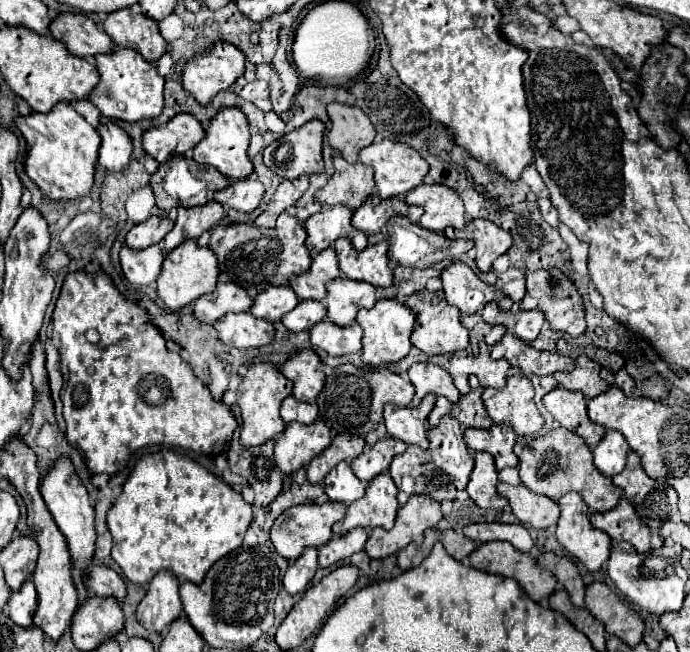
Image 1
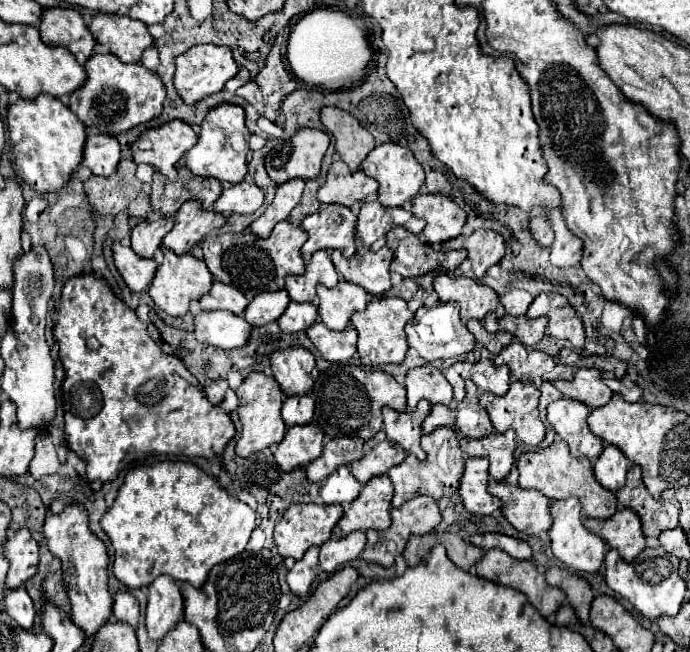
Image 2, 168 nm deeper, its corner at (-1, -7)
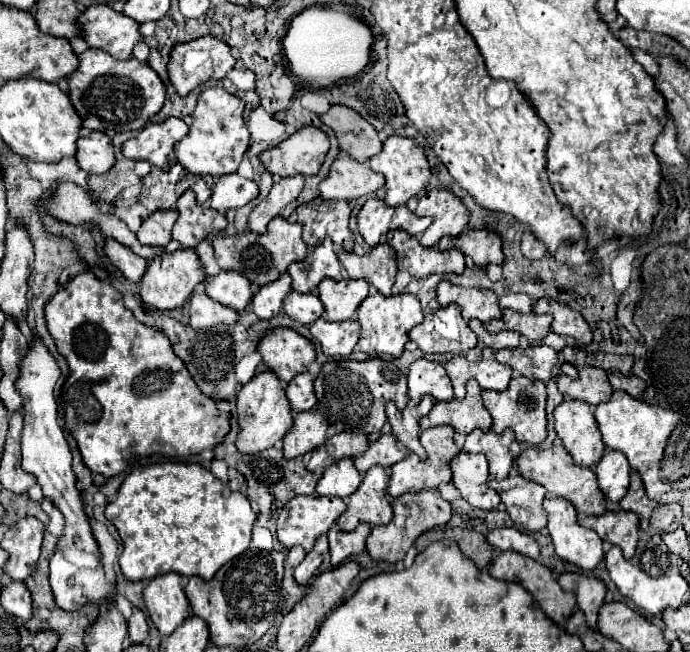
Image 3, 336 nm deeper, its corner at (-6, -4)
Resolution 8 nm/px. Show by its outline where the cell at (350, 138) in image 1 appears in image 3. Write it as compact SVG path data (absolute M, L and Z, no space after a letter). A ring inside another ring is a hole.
M332 105L324 115L320 115L320 119L336 133L340 149L358 163L366 163L370 157L380 153L382 141L378 139L378 133L366 119L356 115L356 111L344 105Z

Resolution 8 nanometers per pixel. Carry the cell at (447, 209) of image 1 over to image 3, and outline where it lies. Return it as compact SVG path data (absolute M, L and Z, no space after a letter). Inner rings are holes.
M432 189L420 197L416 215L430 215L434 223L420 235L424 247L434 247L444 235L456 237L470 221L466 205L446 189Z

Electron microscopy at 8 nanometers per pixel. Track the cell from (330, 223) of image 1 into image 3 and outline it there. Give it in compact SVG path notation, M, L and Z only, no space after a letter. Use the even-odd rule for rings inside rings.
M316 201L298 205L298 221L304 227L302 239L308 247L320 245L330 237L336 245L342 245L350 237L350 251L354 247L352 231L348 229L352 207L348 201Z

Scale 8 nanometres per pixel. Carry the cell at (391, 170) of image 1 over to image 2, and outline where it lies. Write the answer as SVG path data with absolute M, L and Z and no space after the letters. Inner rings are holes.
M387 142L387 144L381 144L377 148L373 148L369 152L369 156L365 158L365 162L361 164L361 170L375 178L379 182L379 202L387 208L393 208L393 206L403 206L405 200L411 200L419 194L419 188L423 186L425 182L425 174L423 174L423 168L421 164L415 160L413 152L409 148L403 148L399 144L393 144L393 142Z

